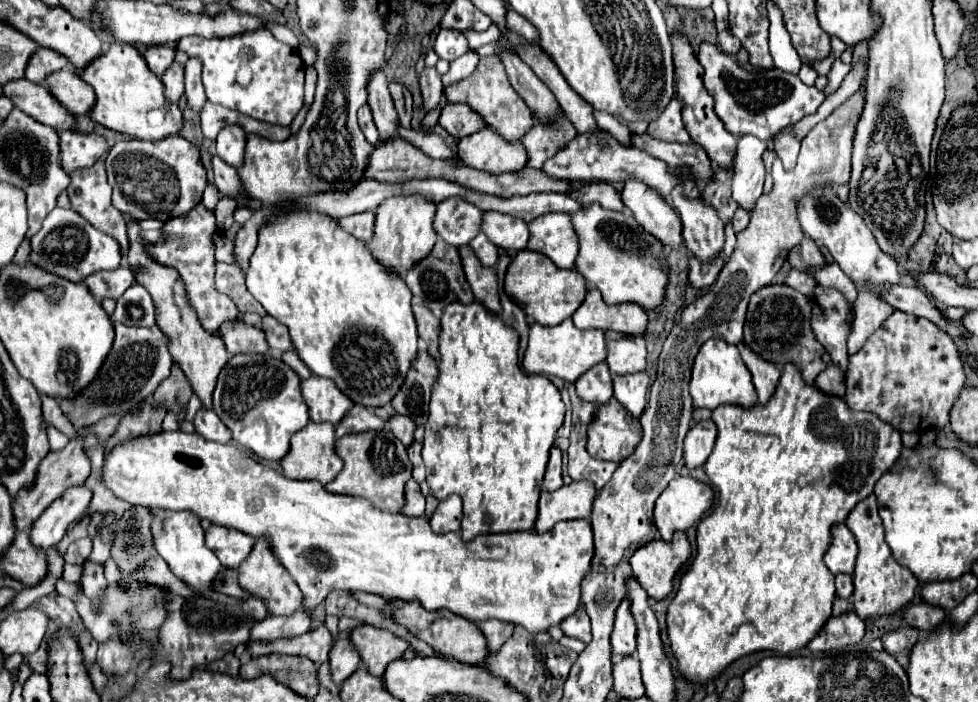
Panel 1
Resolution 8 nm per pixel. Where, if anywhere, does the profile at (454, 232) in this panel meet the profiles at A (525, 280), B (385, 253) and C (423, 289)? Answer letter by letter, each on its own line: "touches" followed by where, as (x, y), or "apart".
A: apart
B: touches (433, 221)
C: touches (448, 242)

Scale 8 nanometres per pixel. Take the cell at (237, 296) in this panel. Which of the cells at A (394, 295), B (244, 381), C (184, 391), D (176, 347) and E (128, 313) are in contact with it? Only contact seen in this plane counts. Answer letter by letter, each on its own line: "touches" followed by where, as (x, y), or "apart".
A: touches (252, 294)
B: apart
C: apart
D: apart
E: apart

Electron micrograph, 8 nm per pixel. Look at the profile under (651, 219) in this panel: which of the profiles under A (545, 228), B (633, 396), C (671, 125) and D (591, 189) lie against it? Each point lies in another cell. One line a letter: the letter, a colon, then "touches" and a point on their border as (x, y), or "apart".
A: apart
B: apart
C: apart
D: touches (621, 201)

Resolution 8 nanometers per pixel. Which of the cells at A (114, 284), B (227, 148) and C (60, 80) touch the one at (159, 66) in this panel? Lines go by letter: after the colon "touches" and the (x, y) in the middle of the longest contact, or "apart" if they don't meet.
A: apart
B: apart
C: apart

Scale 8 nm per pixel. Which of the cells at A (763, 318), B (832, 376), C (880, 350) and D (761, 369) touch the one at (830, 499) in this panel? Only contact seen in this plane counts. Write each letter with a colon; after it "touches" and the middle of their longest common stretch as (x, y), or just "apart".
A: touches (801, 372)
B: touches (827, 392)
C: touches (872, 413)
D: touches (774, 390)

